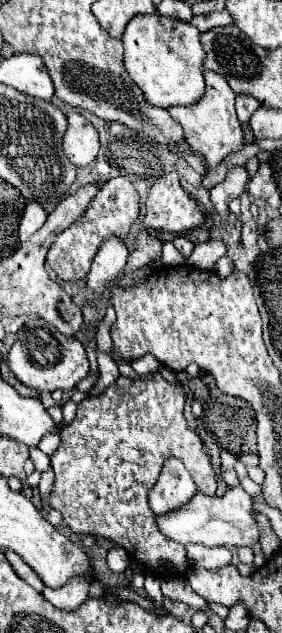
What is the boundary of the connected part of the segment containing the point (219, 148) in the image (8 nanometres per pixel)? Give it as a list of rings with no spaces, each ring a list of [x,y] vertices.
[[[207,70],[205,84],[207,90],[205,90],[205,100],[201,100],[201,104],[193,104],[193,108],[169,108],[169,112],[183,126],[185,140],[189,142],[189,146],[205,156],[209,168],[215,168],[229,154],[243,150],[245,138],[241,122],[235,114],[235,92],[229,88],[227,80],[221,74]]]

